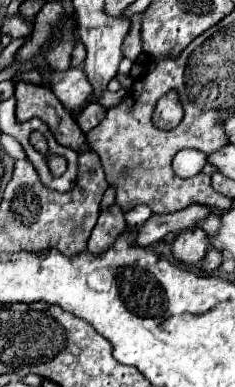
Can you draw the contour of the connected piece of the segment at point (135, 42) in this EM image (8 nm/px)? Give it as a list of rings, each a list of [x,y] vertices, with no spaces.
[[[135,19],[135,27],[127,33],[127,39],[123,41],[123,57],[135,61],[143,53],[141,49],[141,19]]]

